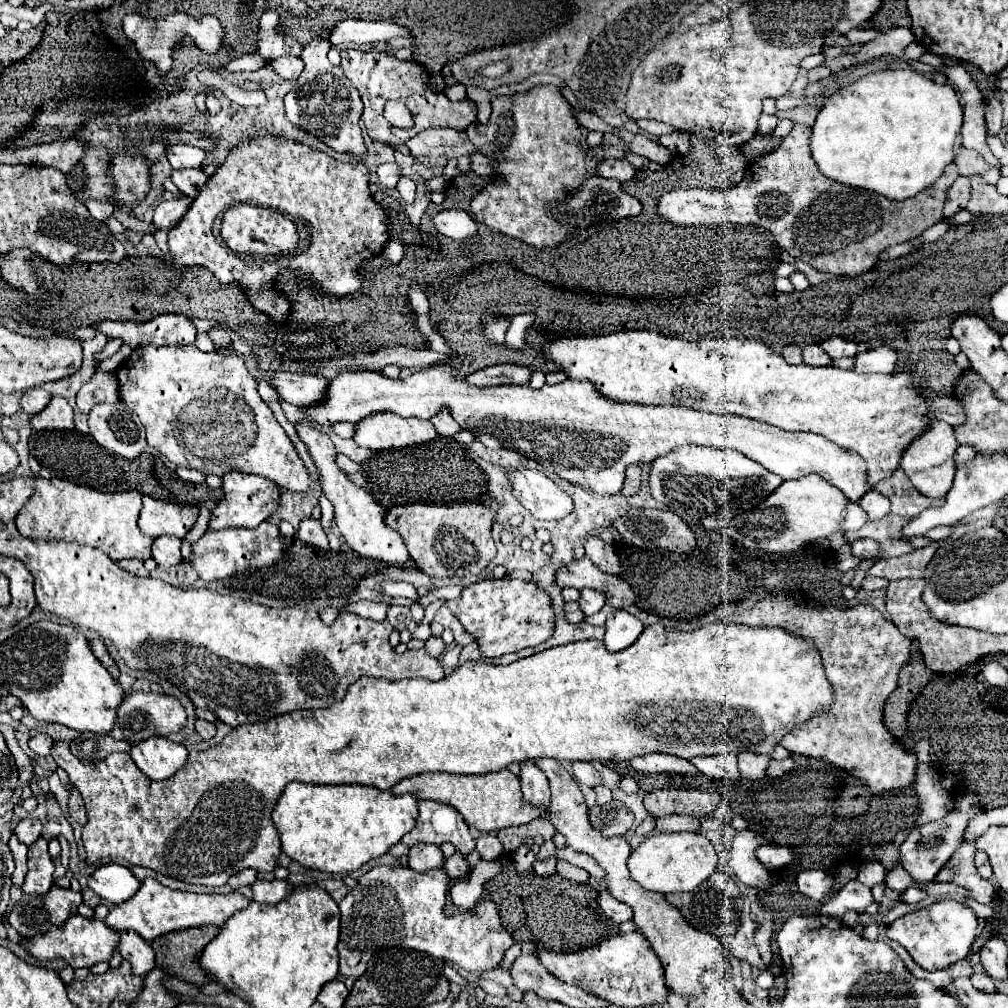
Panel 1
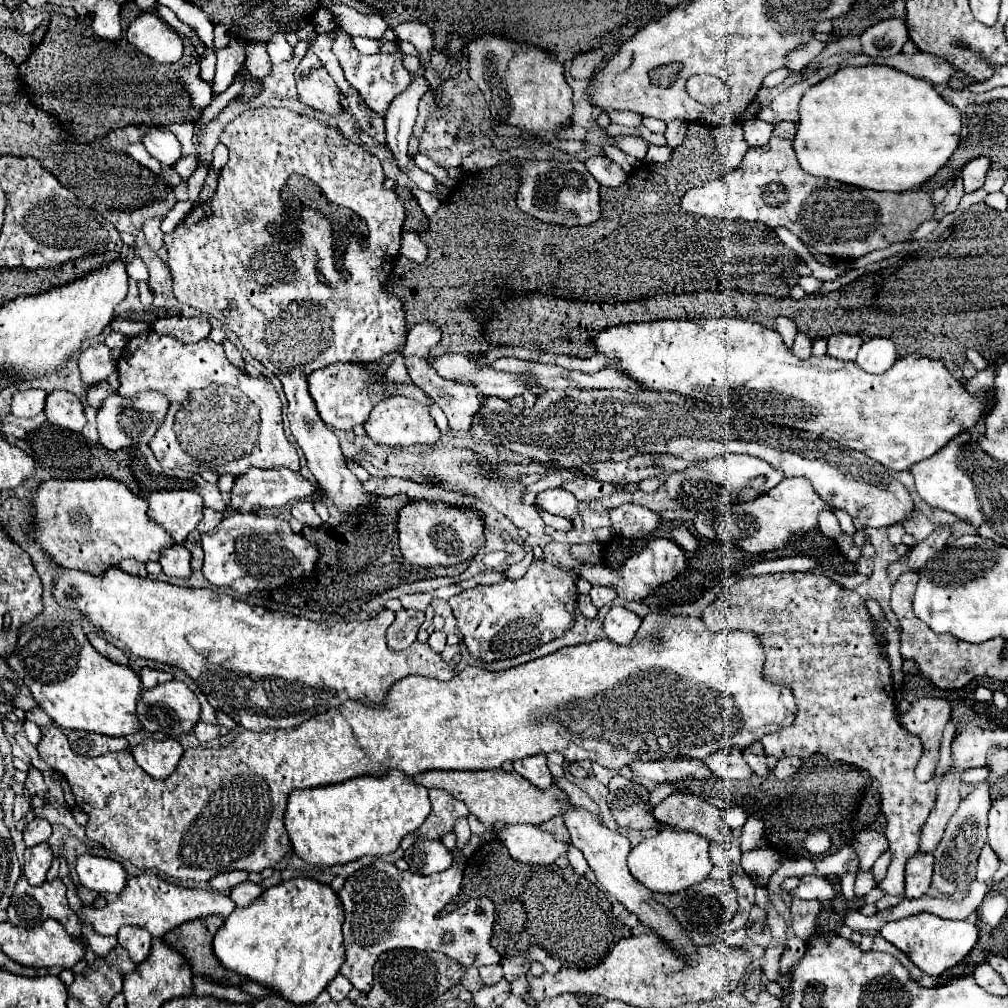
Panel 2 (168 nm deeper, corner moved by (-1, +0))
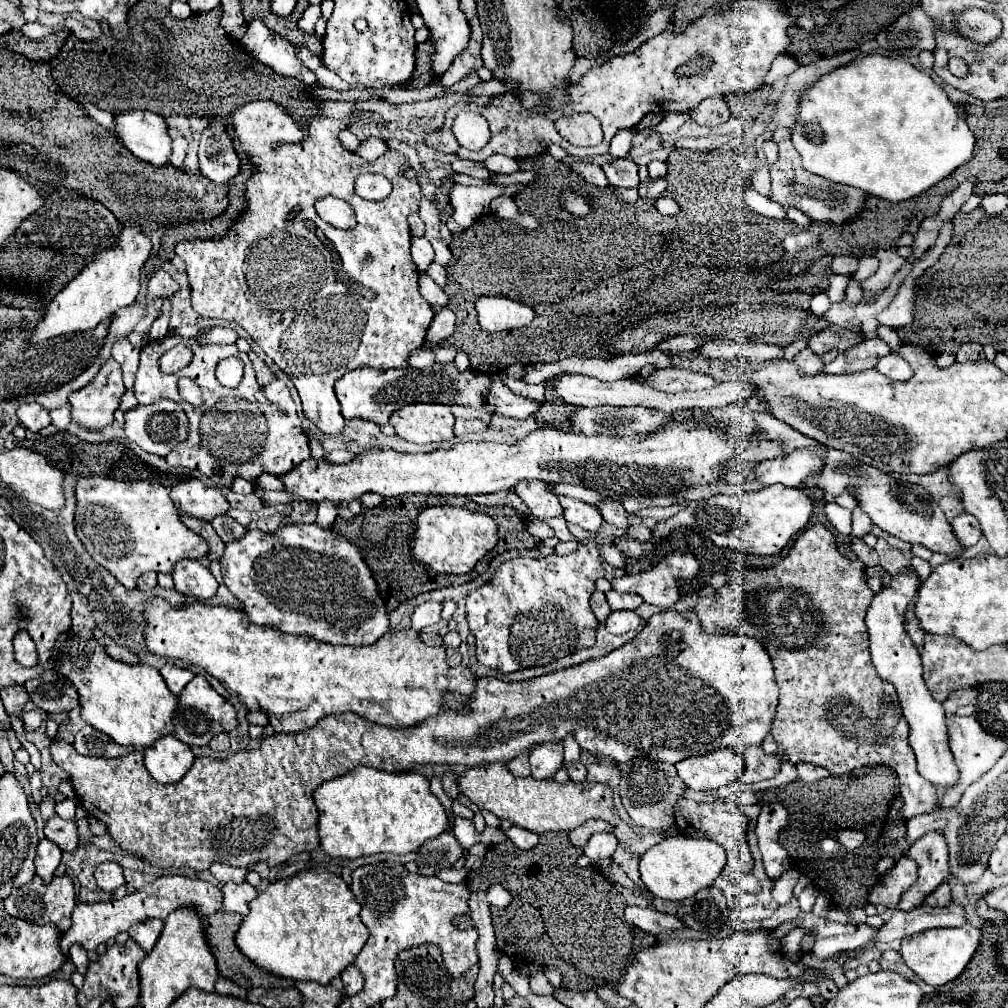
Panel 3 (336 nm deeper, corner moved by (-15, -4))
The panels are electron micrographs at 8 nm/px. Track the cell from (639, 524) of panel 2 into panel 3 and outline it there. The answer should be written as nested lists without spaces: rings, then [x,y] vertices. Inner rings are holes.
[[[606,499],[606,501],[598,501],[596,507],[600,509],[604,521],[608,521],[610,525],[616,525],[616,527],[622,527],[622,529],[628,527],[628,517],[626,517],[626,511],[624,511],[620,501]]]

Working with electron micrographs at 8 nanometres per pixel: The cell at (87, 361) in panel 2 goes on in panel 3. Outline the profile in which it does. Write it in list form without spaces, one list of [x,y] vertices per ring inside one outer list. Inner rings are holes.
[[[110,359],[92,383],[70,395],[72,421],[90,431],[110,425],[114,421],[114,411],[120,407],[124,391],[122,369],[114,359]]]

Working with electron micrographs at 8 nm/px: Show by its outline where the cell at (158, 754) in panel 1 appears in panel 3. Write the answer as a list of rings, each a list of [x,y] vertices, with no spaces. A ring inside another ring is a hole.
[[[174,735],[160,737],[152,747],[144,749],[144,765],[158,783],[178,783],[192,763],[194,753]]]

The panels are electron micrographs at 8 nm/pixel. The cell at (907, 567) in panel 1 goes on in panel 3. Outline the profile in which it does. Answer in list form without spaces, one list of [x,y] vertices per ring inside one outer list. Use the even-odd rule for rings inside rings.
[[[960,513],[952,519],[952,529],[954,533],[958,535],[960,543],[964,547],[970,547],[970,545],[976,545],[978,539],[982,537],[982,531],[980,531],[980,523],[976,521],[974,515],[968,515],[968,513]]]

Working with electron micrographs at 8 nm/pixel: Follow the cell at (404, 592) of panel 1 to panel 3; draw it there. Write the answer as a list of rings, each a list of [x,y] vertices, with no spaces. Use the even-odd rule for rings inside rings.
[[[580,543],[576,551],[562,557],[552,553],[544,559],[516,557],[504,561],[488,583],[466,597],[466,621],[476,637],[478,661],[500,673],[514,673],[528,667],[546,665],[580,649],[592,647],[596,643],[598,619],[590,611],[588,599],[596,587],[596,579],[604,577],[600,555],[602,549],[596,543]]]

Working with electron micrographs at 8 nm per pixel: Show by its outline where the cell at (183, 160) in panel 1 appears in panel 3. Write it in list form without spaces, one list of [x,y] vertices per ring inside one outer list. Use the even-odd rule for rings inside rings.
[[[126,111],[114,115],[114,139],[138,159],[152,165],[170,161],[172,141],[166,121],[152,111]]]

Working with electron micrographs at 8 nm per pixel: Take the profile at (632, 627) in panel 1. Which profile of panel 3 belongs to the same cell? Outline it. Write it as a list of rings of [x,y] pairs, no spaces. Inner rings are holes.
[[[616,611],[616,613],[610,613],[608,619],[604,621],[606,631],[612,633],[612,635],[624,635],[624,633],[636,629],[640,623],[642,623],[642,619],[634,611]]]

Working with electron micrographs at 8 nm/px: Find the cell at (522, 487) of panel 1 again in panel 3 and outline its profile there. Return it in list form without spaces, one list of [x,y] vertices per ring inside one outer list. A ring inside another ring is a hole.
[[[560,497],[560,505],[562,505],[562,517],[568,523],[574,523],[586,531],[596,531],[602,523],[602,515],[596,507],[584,503],[584,501],[576,501],[570,497]]]

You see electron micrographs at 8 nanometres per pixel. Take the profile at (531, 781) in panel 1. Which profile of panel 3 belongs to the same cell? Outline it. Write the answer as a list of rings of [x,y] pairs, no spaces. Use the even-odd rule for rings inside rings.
[[[538,743],[532,747],[530,755],[530,765],[532,765],[532,777],[536,779],[550,779],[564,763],[564,753],[562,753],[562,743]]]

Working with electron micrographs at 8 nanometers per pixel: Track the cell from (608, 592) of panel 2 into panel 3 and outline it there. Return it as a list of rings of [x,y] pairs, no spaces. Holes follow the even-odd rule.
[[[614,589],[610,593],[606,593],[606,599],[608,599],[612,611],[620,611],[620,609],[636,611],[644,603],[644,599],[640,595],[634,595],[634,593],[618,593]]]

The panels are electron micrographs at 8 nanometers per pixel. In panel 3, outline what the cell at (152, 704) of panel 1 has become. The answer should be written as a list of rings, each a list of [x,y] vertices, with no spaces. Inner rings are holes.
[[[196,675],[180,695],[180,705],[178,705],[176,715],[174,715],[174,727],[176,727],[174,737],[180,739],[182,743],[186,743],[186,745],[208,745],[208,741],[214,735],[230,733],[232,729],[236,729],[238,717],[236,717],[234,705],[230,701],[226,701],[220,693],[216,693],[202,675]]]

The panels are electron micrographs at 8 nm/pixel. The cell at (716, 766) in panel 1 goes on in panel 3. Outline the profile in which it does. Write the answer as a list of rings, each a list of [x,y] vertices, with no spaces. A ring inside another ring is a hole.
[[[748,747],[744,753],[744,761],[746,761],[746,767],[740,777],[744,783],[758,783],[758,781],[770,779],[780,769],[780,757],[766,755],[762,747]]]

